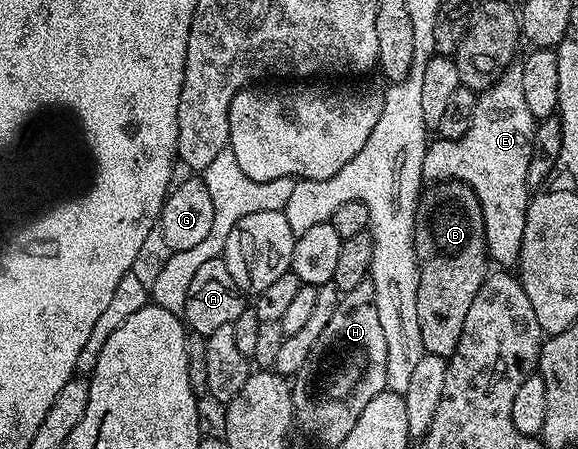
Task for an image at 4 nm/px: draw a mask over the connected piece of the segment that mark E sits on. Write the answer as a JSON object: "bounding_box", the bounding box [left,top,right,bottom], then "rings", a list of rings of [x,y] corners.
{"bounding_box":[422,62,538,266],"rings":[[[514,62],[491,87],[480,93],[475,110],[468,116],[467,134],[458,140],[434,139],[426,143],[423,154],[422,181],[461,180],[479,198],[485,223],[485,250],[497,266],[516,265],[523,242],[523,226],[527,222],[527,206],[531,189],[527,182],[527,166],[531,166],[531,150],[538,120],[531,114],[523,95],[523,66]]]}

